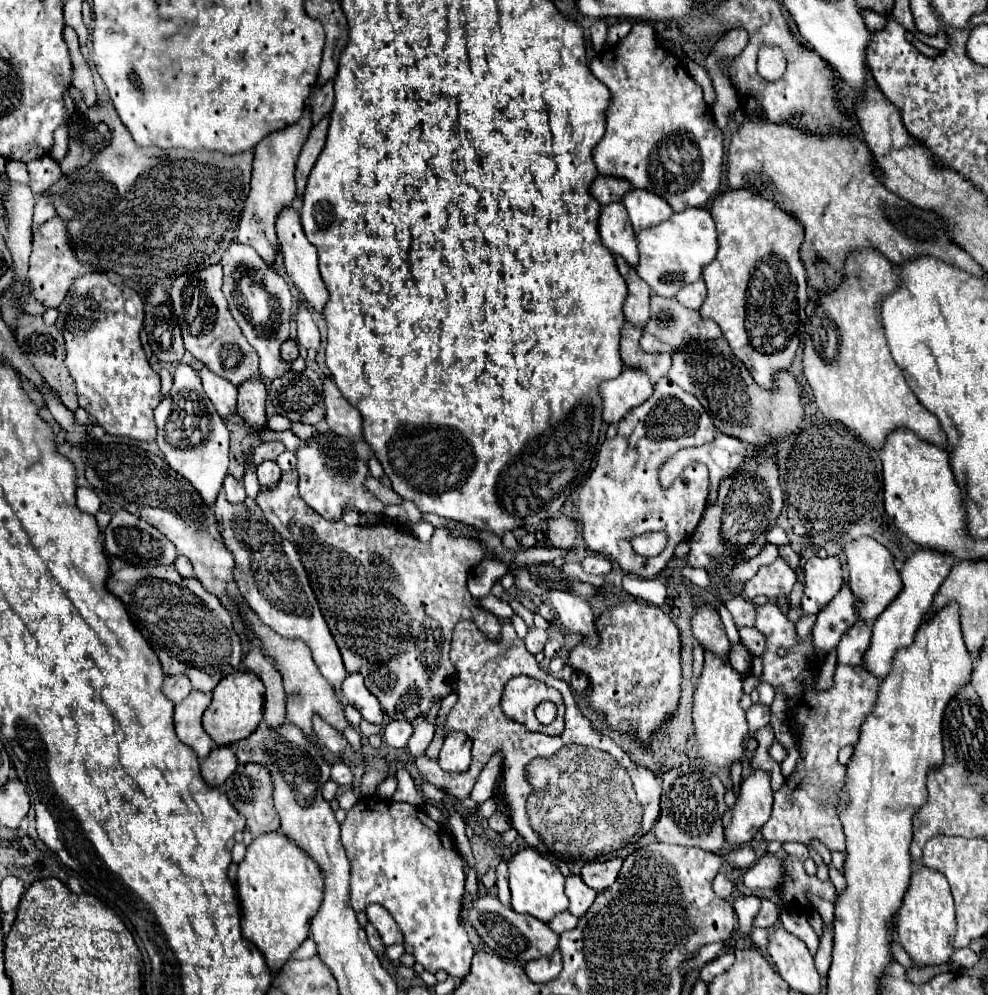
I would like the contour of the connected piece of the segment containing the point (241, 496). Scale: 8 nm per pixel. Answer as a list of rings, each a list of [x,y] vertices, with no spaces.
[[[228,474],[226,476],[226,480],[224,480],[224,492],[226,492],[226,498],[230,500],[230,502],[244,502],[246,500],[246,492],[244,492],[244,488]]]

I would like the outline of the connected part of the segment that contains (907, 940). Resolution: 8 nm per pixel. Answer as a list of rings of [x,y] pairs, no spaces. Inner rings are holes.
[[[920,868],[910,880],[906,900],[898,910],[896,920],[896,940],[906,950],[910,960],[918,966],[950,966],[954,954],[954,934],[956,934],[956,914],[950,894],[948,880],[932,870]]]

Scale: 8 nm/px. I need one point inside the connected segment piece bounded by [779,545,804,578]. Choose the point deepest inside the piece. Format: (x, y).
(786, 552)

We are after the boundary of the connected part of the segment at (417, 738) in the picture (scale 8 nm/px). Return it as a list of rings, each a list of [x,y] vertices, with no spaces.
[[[420,720],[420,722],[416,724],[414,734],[412,734],[410,740],[408,740],[408,750],[410,750],[412,756],[420,756],[420,754],[428,748],[428,744],[432,742],[432,736],[434,736],[434,726],[436,726],[434,720],[432,720],[432,722]]]

